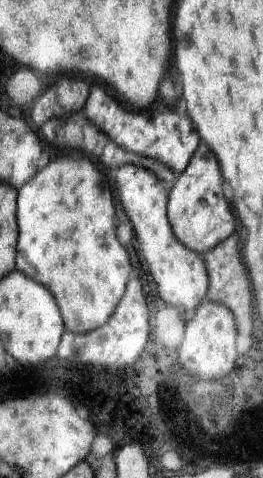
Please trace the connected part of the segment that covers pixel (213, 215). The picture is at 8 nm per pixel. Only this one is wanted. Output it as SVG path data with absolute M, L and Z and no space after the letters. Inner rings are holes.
M202 140L167 196L167 215L178 242L199 255L225 241L236 230L232 206L224 199L220 166Z

